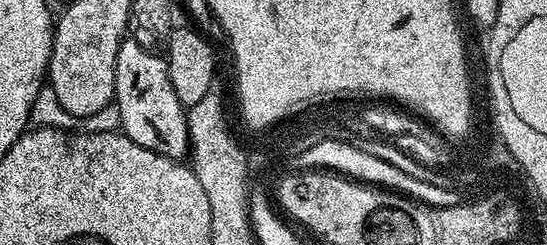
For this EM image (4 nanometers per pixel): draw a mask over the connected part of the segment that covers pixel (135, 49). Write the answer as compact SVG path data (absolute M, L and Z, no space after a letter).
M124 39L117 50L114 107L119 109L123 135L145 150L153 150L170 160L182 161L188 155L191 139L187 129L185 105L173 94L169 82L167 61L158 51L141 46L135 40Z

